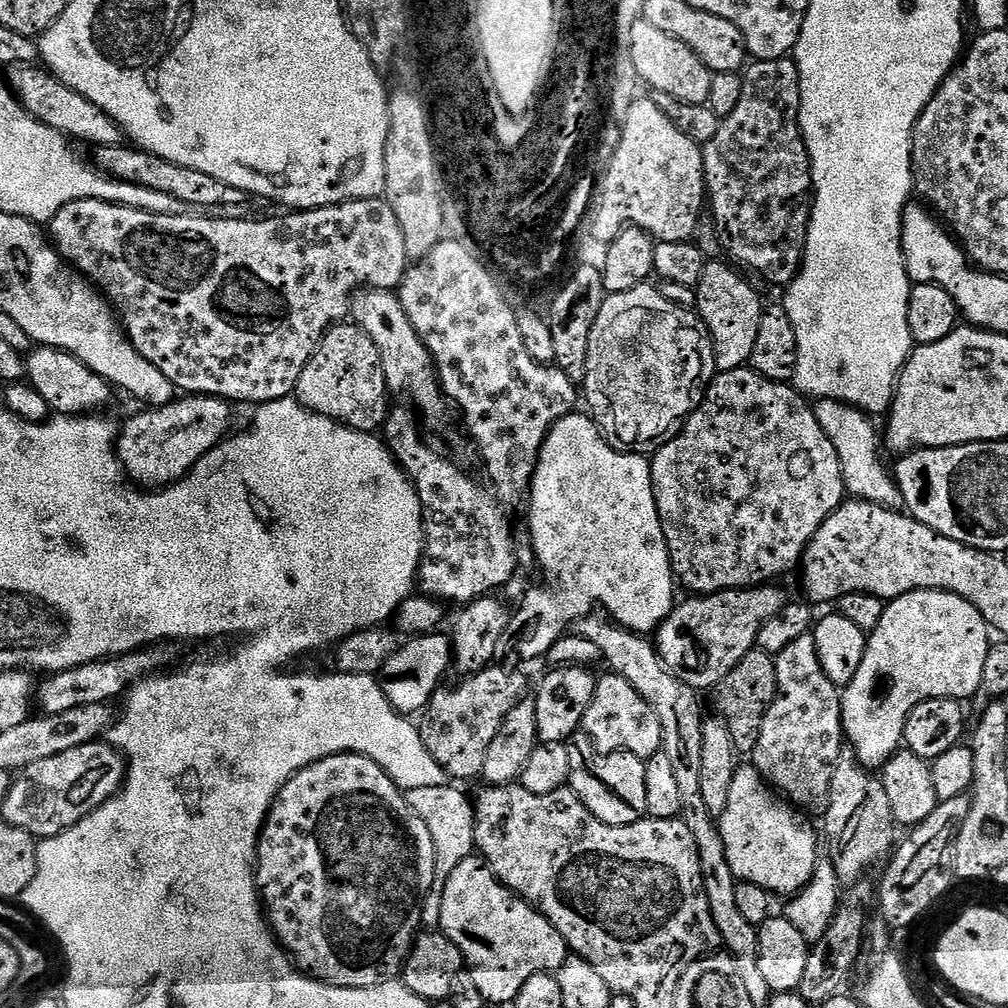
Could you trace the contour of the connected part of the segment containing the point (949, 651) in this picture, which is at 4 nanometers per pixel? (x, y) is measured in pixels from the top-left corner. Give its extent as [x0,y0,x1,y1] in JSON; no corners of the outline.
[840,592,990,770]

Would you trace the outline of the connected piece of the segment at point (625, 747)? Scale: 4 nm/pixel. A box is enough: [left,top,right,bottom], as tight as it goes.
[582,674,664,757]

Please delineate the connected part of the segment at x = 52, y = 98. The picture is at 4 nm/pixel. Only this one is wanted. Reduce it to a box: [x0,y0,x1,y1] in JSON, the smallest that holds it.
[6,64,122,148]

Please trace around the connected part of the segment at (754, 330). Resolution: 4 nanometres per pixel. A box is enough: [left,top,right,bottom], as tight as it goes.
[695,259,765,373]

